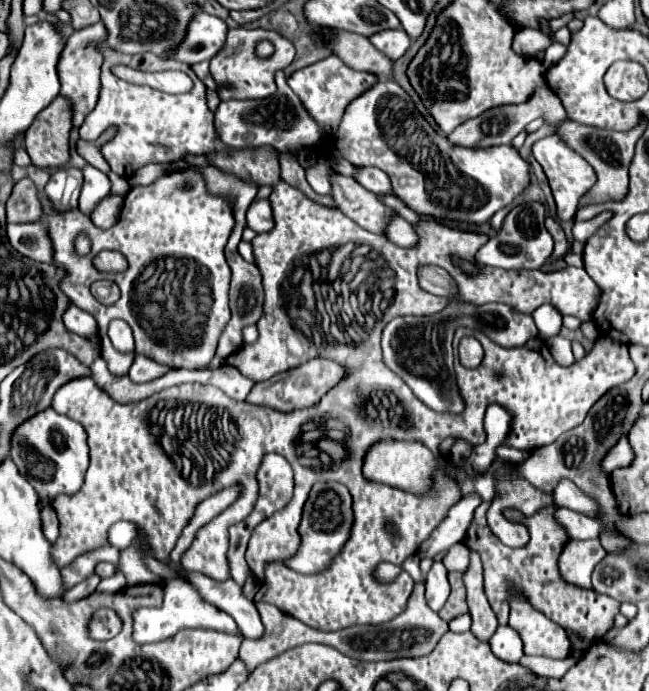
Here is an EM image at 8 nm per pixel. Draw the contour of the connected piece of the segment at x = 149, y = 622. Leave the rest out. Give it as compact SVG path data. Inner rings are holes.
M166 579L162 585L164 592L163 608L150 610L152 607L140 607L134 611L132 637L135 642L145 644L164 640L183 628L216 629L216 631L226 631L226 633L238 633L234 619L218 607L204 601L198 595L198 591L190 583L186 583L184 579Z

